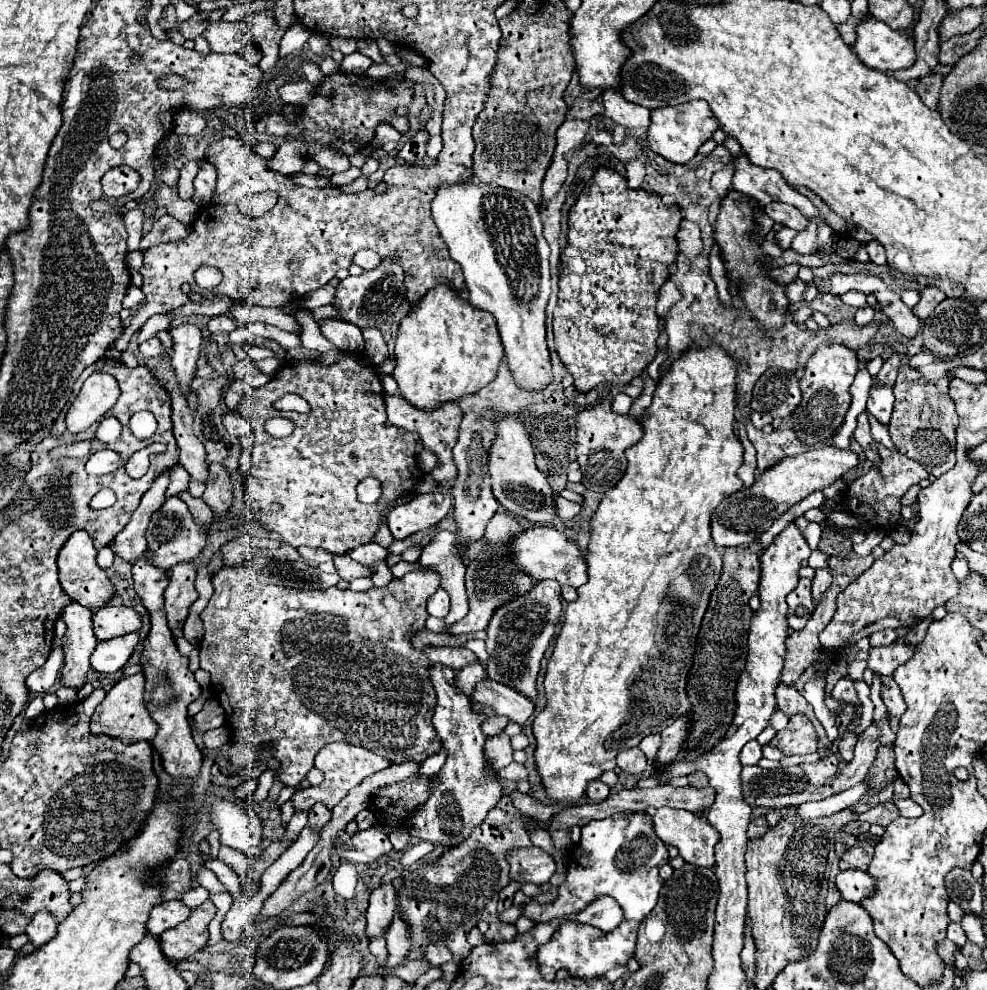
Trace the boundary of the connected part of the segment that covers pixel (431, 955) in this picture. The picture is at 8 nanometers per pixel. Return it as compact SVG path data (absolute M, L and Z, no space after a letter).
M430 944L426 948L426 958L430 960L432 966L442 966L448 960L452 960L452 954L450 954L450 950L444 944Z

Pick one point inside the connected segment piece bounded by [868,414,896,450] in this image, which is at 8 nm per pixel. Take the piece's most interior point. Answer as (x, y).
(879, 431)

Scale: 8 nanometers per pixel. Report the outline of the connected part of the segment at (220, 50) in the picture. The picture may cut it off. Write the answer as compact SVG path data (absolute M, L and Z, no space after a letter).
M212 22L202 36L216 54L234 54L252 40L250 22Z

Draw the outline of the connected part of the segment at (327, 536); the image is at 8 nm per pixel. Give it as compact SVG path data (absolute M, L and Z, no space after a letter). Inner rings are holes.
M346 354L344 360L338 364L324 368L320 360L314 362L290 362L282 366L274 378L258 388L250 398L246 398L240 406L242 414L250 418L252 428L256 432L256 444L252 450L252 468L250 474L244 478L244 504L248 510L248 516L256 520L260 526L264 526L270 532L276 532L286 544L300 548L322 548L330 554L346 554L348 550L372 542L374 534L378 532L380 524L380 510L378 504L362 504L356 498L356 486L362 478L376 478L382 484L382 496L380 502L396 502L402 496L410 494L414 486L418 484L418 478L422 476L422 470L418 470L416 464L416 444L418 434L402 430L402 428L388 428L386 426L386 406L384 406L384 394L378 374L370 370L364 360L348 358L358 354ZM284 394L298 394L302 396L312 412L298 414L298 412L278 412L274 408L274 402ZM272 416L282 416L294 422L294 432L282 440L272 438L264 430L264 422Z

